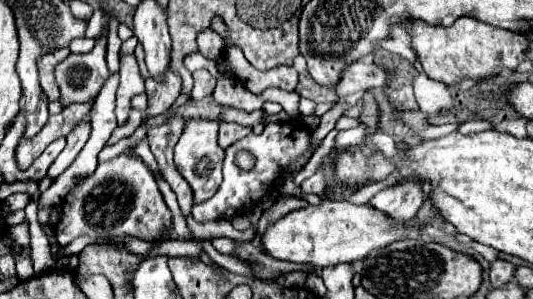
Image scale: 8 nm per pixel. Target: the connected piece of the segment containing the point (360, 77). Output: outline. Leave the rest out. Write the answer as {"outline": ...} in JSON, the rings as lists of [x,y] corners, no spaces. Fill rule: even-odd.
{"outline":[[[355,61],[347,71],[343,71],[339,83],[335,85],[335,93],[342,103],[355,105],[363,91],[371,91],[375,87],[383,87],[387,83],[387,73],[369,61]]]}

